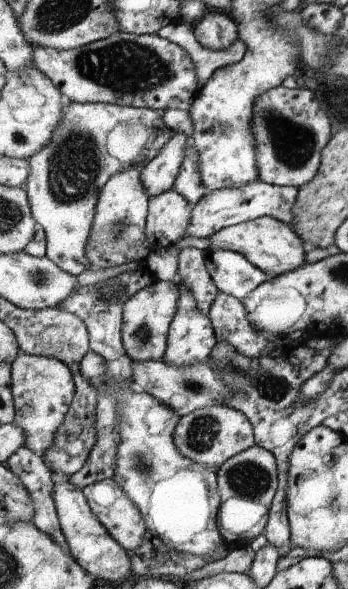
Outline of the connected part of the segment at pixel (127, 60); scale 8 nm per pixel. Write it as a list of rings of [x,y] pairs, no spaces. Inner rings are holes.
[[[117,31],[109,38],[70,51],[58,51],[35,47],[35,62],[45,76],[64,94],[66,100],[72,103],[105,103],[119,106],[134,106],[166,112],[169,109],[190,111],[195,97],[198,97],[198,68],[190,54],[178,44],[161,38],[157,33],[136,35]]]

